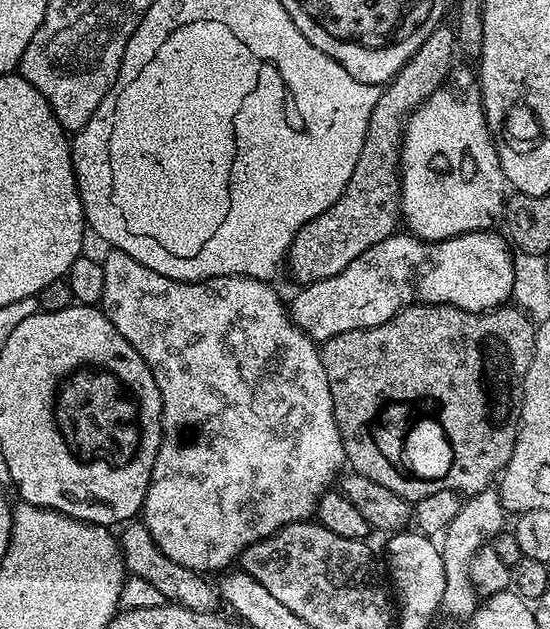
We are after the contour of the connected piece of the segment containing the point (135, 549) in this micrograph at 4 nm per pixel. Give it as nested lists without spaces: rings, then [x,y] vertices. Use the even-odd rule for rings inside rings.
[[[128,523],[119,530],[118,533],[118,553],[122,558],[122,565],[136,577],[141,577],[152,589],[157,589],[161,593],[165,602],[181,605],[195,613],[211,613],[218,605],[218,589],[207,580],[207,576],[196,573],[193,569],[182,567],[166,555],[162,555],[160,548],[152,541],[146,526],[142,523]]]

